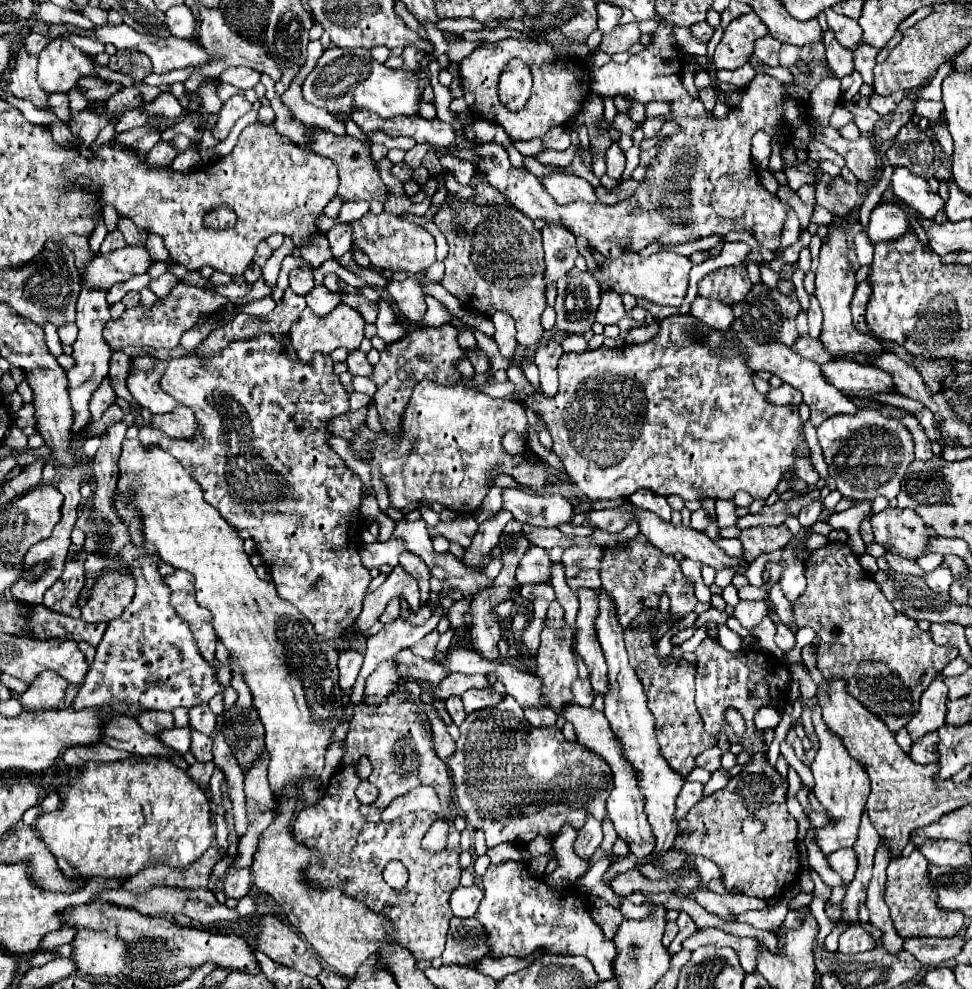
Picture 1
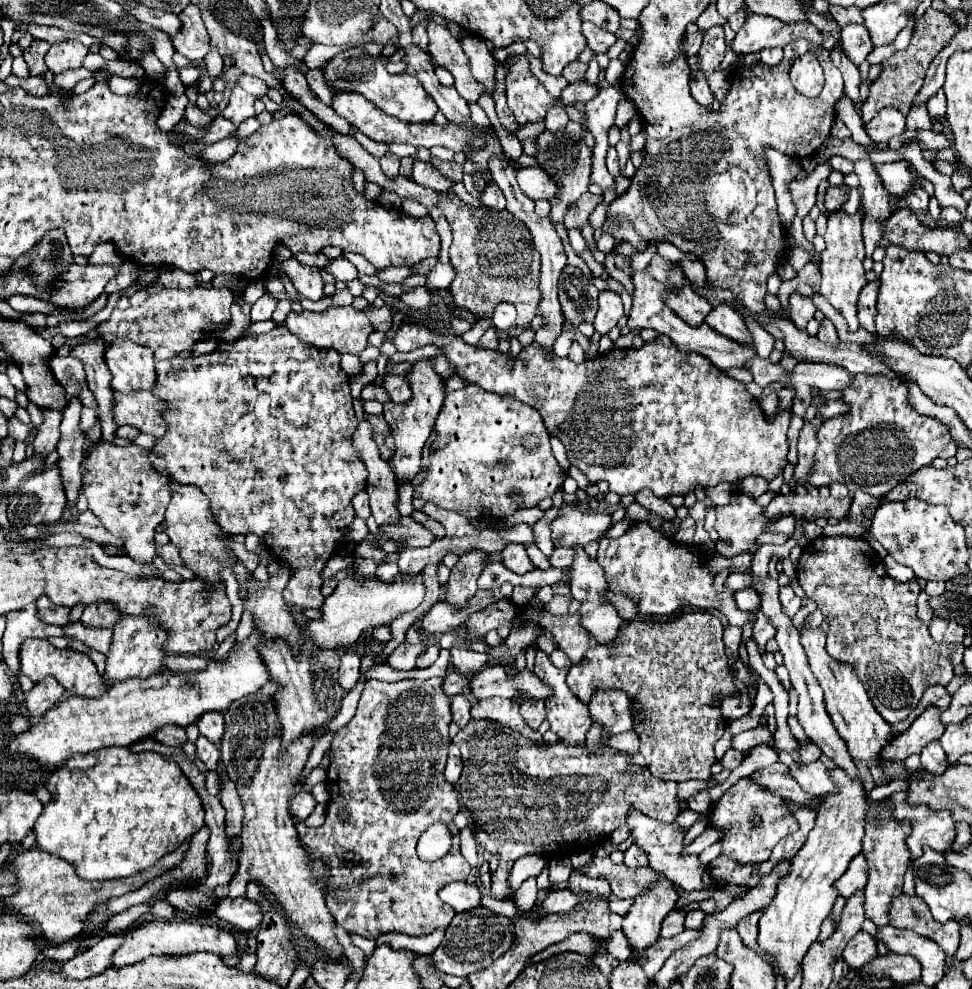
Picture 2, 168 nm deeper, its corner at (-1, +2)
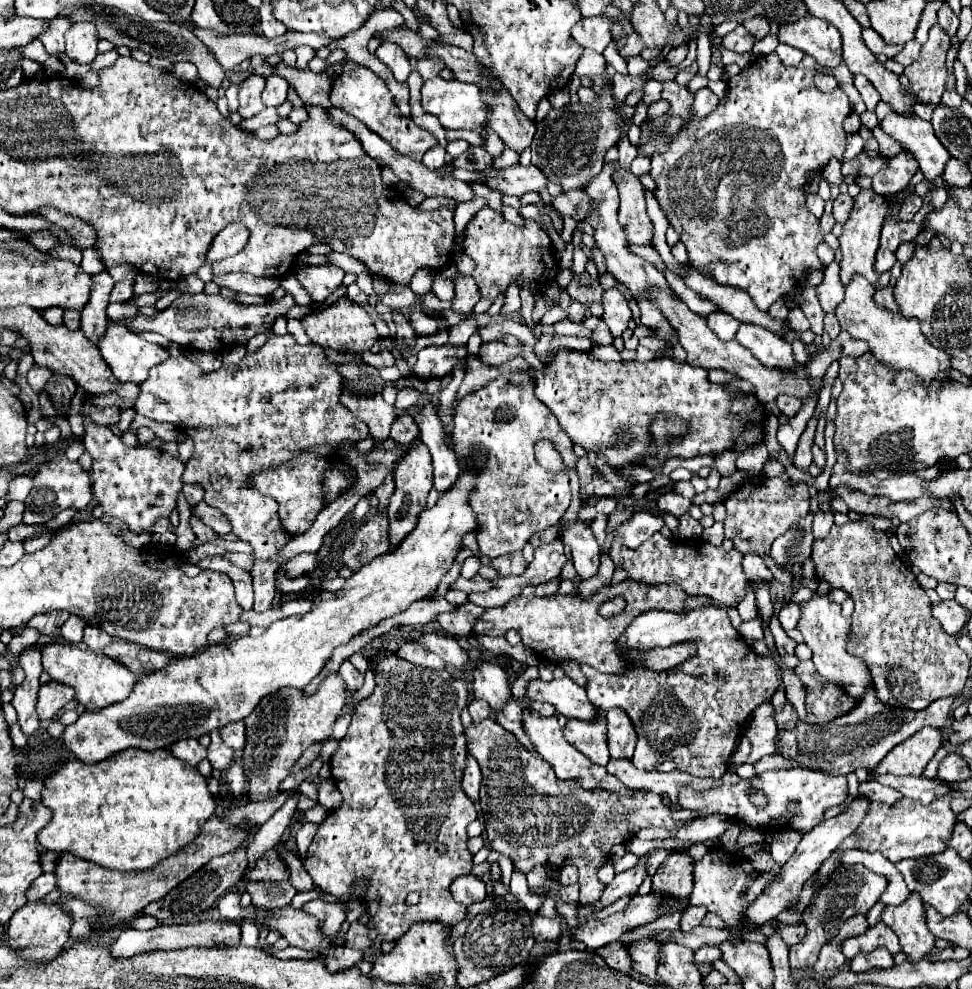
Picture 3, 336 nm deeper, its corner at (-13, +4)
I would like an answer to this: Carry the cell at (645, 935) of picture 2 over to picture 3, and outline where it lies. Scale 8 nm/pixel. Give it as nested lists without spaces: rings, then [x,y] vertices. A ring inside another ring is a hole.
[[[676,851],[666,857],[652,877],[652,891],[662,891],[674,899],[690,897],[694,879],[694,861],[688,851]]]

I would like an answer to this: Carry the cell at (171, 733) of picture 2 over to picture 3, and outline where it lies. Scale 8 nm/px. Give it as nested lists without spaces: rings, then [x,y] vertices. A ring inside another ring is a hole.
[[[184,739],[184,741],[180,741],[180,743],[174,743],[174,745],[170,747],[170,751],[172,751],[178,759],[182,759],[182,761],[186,761],[186,763],[190,763],[190,765],[198,765],[198,763],[206,757],[206,749],[204,749],[196,739]]]

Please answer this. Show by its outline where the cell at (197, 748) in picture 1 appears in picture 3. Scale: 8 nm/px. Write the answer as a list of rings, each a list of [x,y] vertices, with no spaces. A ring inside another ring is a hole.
[[[212,731],[210,737],[212,737],[212,743],[208,747],[208,761],[210,761],[210,765],[214,769],[226,771],[230,767],[230,763],[232,763],[234,751],[228,745],[224,745],[224,741],[220,739],[220,733],[218,731]]]

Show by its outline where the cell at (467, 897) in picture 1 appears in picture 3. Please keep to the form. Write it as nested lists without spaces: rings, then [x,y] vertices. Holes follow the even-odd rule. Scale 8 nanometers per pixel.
[[[464,875],[464,877],[458,877],[452,883],[450,893],[452,893],[454,901],[464,903],[464,905],[470,905],[470,903],[476,903],[476,901],[484,901],[486,899],[486,885],[476,875]]]

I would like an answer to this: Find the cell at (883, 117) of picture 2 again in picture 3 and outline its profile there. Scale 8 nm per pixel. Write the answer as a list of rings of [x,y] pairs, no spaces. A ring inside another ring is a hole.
[[[888,113],[886,119],[880,121],[880,125],[904,149],[912,151],[928,183],[932,183],[944,173],[950,155],[948,151],[944,151],[944,145],[936,139],[930,121],[924,121],[920,117],[908,119],[908,115]]]

